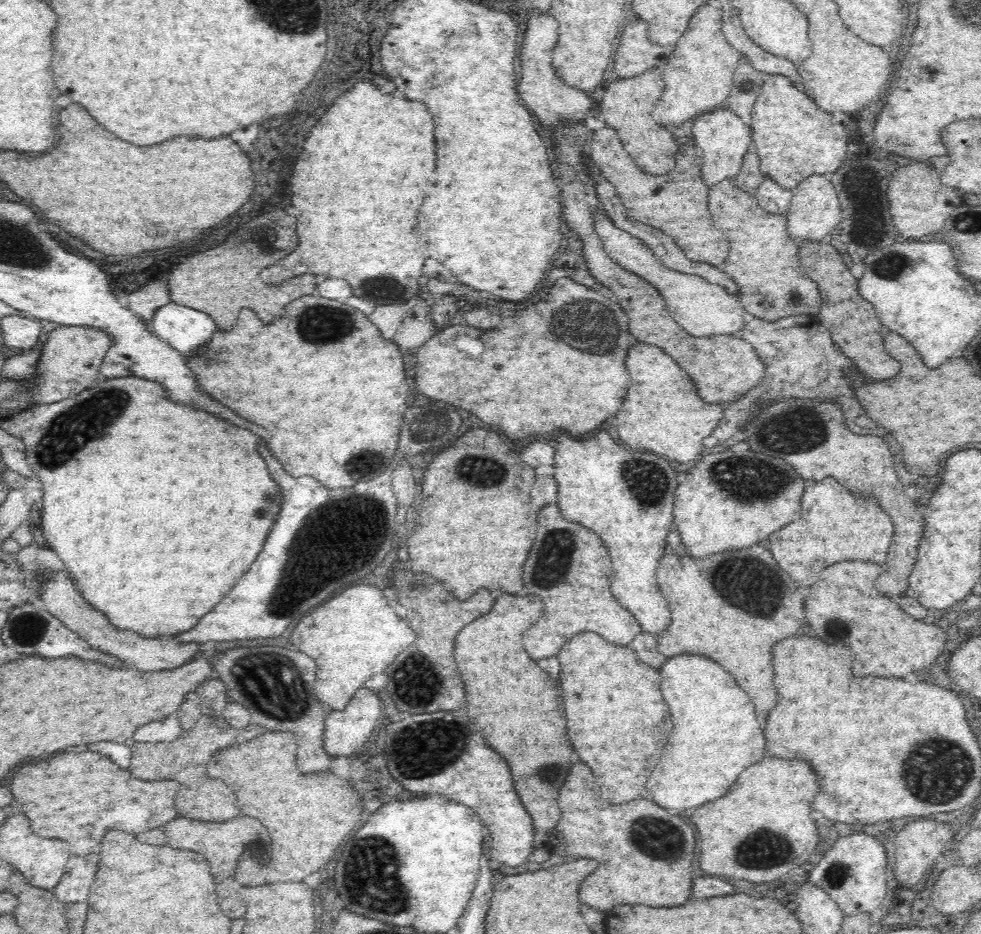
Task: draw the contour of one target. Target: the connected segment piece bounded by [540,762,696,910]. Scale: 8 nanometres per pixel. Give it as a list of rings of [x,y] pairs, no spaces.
[[[578,762],[572,766],[564,788],[560,790],[558,804],[562,810],[562,818],[557,826],[549,830],[546,840],[540,844],[550,844],[554,852],[558,854],[570,854],[570,856],[586,856],[594,858],[598,862],[598,868],[582,882],[580,888],[580,902],[598,908],[598,910],[610,910],[620,904],[646,904],[646,906],[680,906],[690,898],[692,890],[692,860],[694,860],[694,846],[696,846],[696,834],[694,830],[678,816],[668,814],[668,810],[660,808],[652,800],[632,800],[622,806],[606,804],[598,800],[592,792],[592,770]]]

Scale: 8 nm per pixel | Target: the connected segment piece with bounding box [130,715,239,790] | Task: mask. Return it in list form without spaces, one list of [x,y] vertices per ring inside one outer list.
[[[201,715],[194,728],[183,731],[182,736],[172,742],[144,744],[144,742],[136,741],[131,748],[130,772],[132,772],[132,777],[139,780],[176,780],[182,782],[182,785],[186,782],[186,786],[190,786],[190,789],[200,790],[198,788],[200,784],[204,786],[204,784],[220,782],[220,780],[212,780],[207,770],[204,770],[204,766],[210,762],[214,752],[236,744],[238,733],[239,729],[230,725],[223,715],[217,717]]]

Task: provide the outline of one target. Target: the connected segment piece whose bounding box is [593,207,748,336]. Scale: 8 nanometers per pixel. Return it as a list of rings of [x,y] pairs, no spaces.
[[[600,207],[593,212],[594,228],[603,244],[603,249],[608,256],[619,264],[622,269],[628,270],[646,280],[665,299],[667,312],[672,318],[692,336],[712,336],[712,334],[732,334],[740,332],[748,318],[746,313],[742,314],[738,309],[738,298],[725,288],[714,286],[714,284],[700,278],[664,267],[653,250],[639,238],[616,227],[612,219],[606,215]]]

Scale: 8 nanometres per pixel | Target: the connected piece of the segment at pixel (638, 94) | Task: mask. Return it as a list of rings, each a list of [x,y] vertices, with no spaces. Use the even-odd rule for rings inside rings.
[[[659,67],[644,70],[632,78],[620,78],[601,91],[602,102],[596,102],[596,111],[605,118],[606,126],[616,129],[626,152],[642,171],[654,174],[666,174],[674,168],[678,144],[670,130],[656,124],[653,119],[654,106],[661,97],[664,88],[663,71]]]

